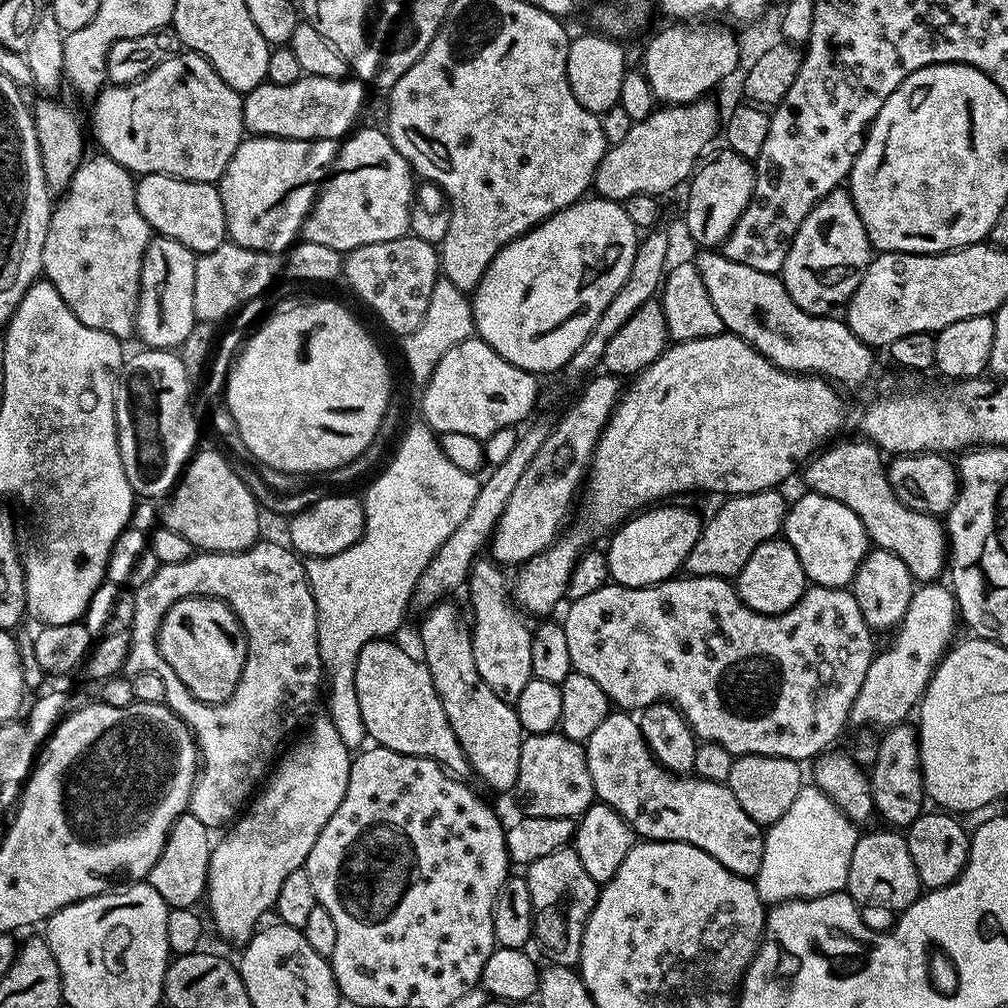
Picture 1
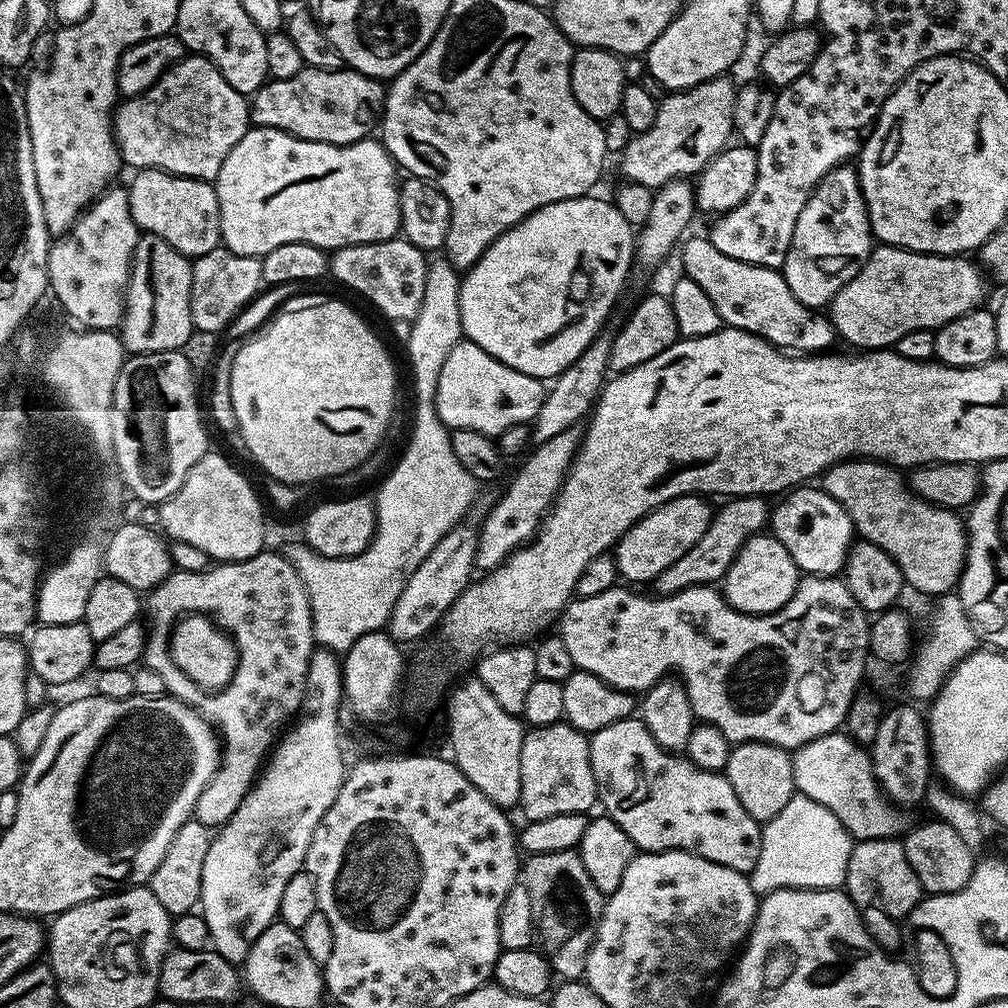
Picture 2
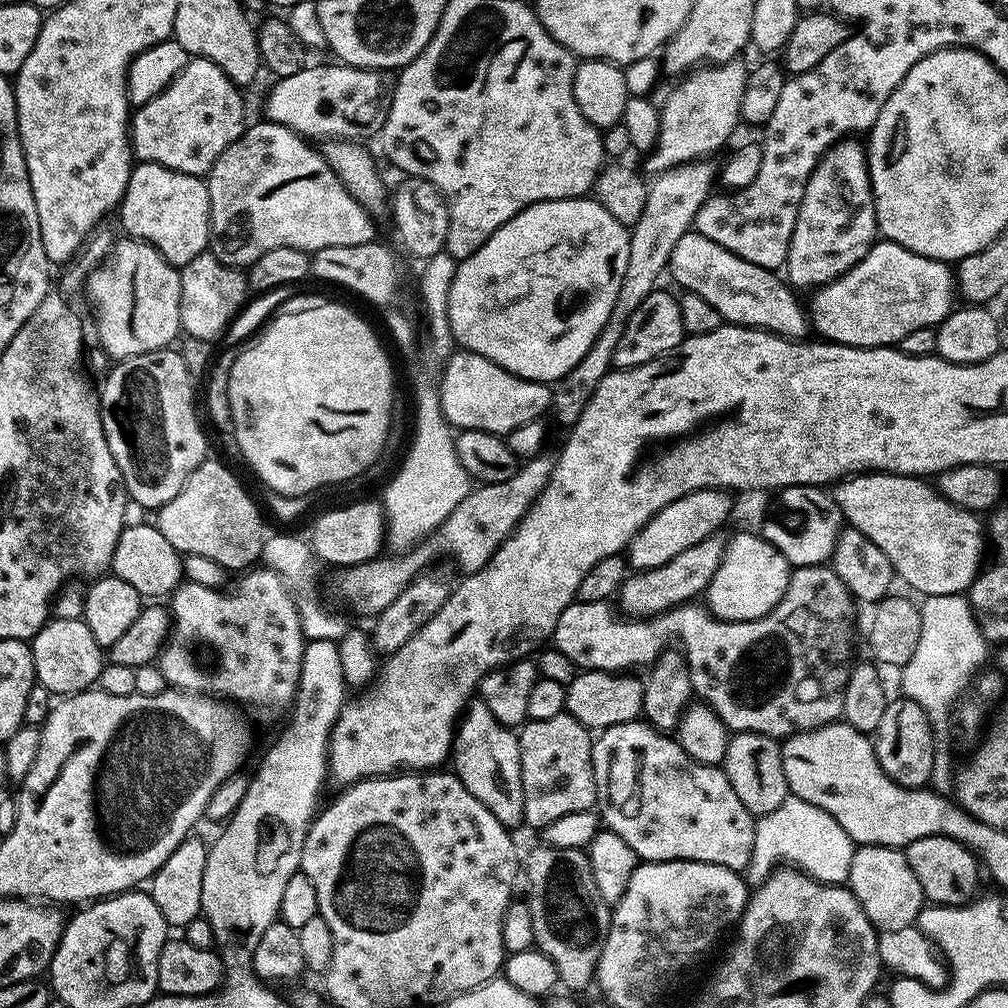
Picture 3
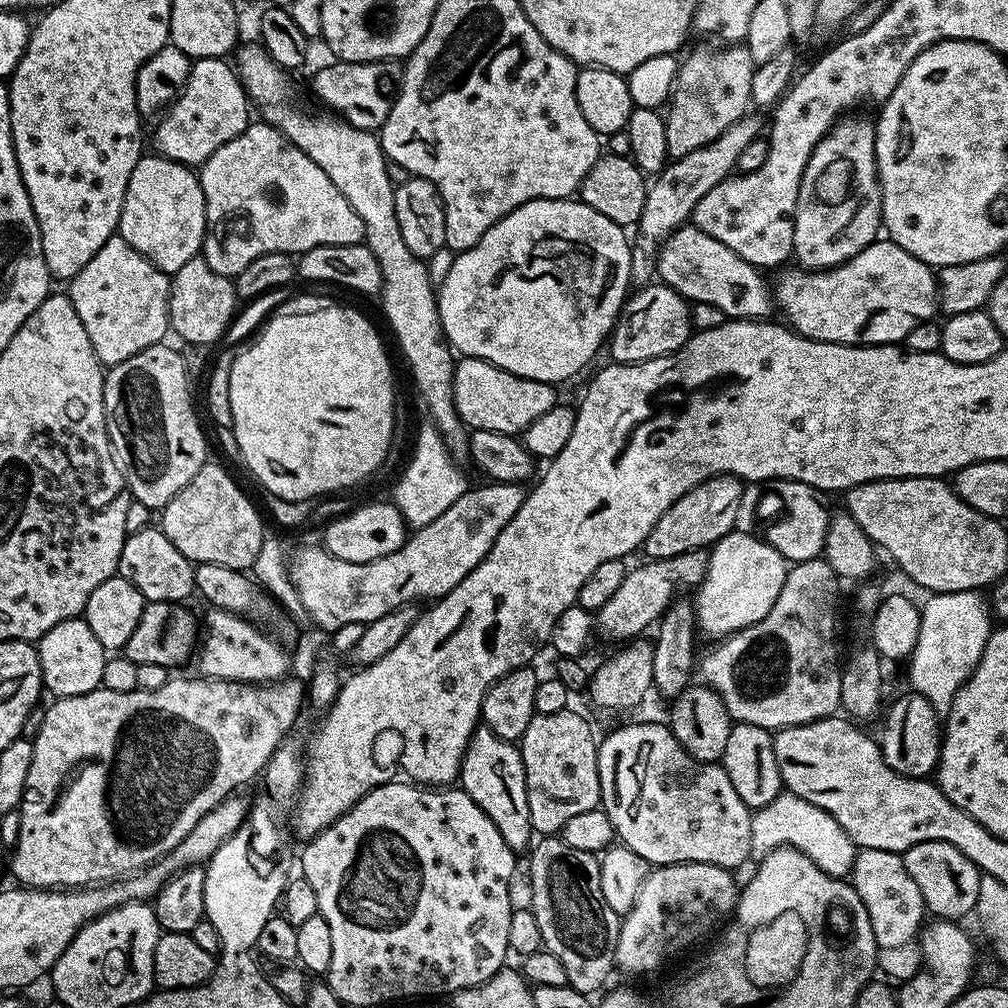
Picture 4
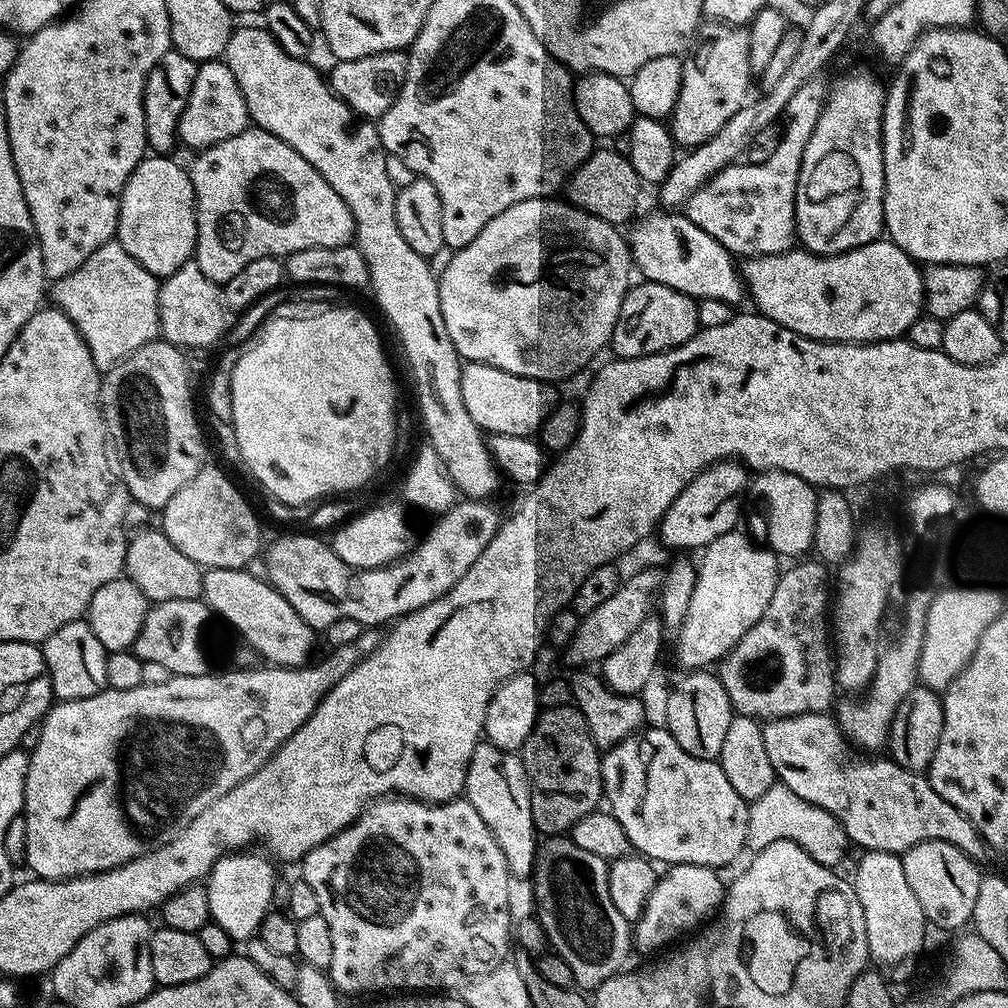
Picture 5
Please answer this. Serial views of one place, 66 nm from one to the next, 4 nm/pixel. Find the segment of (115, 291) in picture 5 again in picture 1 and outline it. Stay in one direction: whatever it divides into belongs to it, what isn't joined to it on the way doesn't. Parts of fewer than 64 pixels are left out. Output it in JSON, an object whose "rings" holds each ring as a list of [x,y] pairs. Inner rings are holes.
{"rings":[[[153,235],[146,246],[140,271],[140,301],[136,311],[135,335],[140,336],[141,345],[152,350],[176,350],[190,330],[195,326],[194,310],[194,266],[197,253],[174,238]]]}

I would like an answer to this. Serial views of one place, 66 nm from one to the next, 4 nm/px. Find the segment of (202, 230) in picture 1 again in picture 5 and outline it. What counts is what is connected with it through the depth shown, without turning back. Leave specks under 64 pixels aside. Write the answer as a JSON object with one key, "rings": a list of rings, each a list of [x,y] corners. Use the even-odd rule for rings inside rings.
{"rings":[[[148,154],[130,174],[120,199],[115,239],[150,274],[163,278],[193,259],[196,250],[196,199],[188,168],[168,154]]]}

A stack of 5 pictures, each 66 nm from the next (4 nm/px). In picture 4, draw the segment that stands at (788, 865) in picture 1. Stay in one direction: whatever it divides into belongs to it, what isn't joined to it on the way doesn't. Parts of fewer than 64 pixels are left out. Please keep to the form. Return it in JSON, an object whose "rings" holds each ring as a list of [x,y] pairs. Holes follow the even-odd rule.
{"rings":[[[787,790],[781,791],[780,796],[774,798],[774,802],[752,812],[750,838],[753,853],[757,857],[767,856],[774,848],[797,848],[802,854],[809,856],[823,872],[841,878],[851,873],[858,851],[846,830],[842,830],[842,826],[838,826],[838,822],[834,822],[834,818],[830,818],[826,810],[798,798]]]}

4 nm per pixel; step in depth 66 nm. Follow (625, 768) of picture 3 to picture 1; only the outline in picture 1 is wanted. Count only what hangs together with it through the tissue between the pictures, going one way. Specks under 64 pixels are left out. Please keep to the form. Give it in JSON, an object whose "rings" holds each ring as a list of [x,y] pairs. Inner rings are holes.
{"rings":[[[624,710],[609,711],[598,730],[590,734],[586,751],[595,799],[610,805],[632,827],[637,837],[644,840],[673,840],[698,846],[698,850],[706,850],[710,858],[718,858],[726,870],[739,876],[755,877],[762,866],[765,833],[761,825],[755,824],[750,814],[738,806],[738,798],[734,798],[727,783],[710,782],[695,774],[667,772],[646,746],[637,717]]]}

